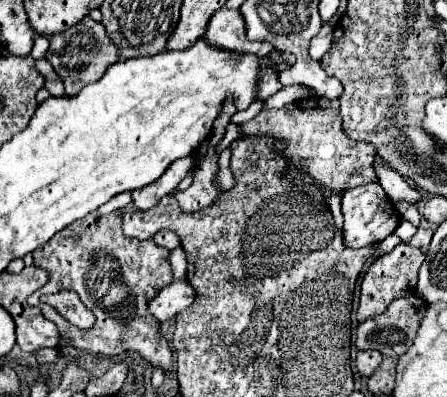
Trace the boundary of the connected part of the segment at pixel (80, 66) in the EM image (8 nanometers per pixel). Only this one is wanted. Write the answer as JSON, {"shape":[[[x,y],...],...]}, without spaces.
{"shape":[[[83,17],[77,25],[71,29],[51,35],[49,37],[49,51],[45,53],[45,59],[53,65],[61,81],[65,83],[65,95],[77,95],[85,85],[97,81],[105,69],[119,59],[119,51],[113,45],[113,41],[107,37],[105,27],[91,17]]]}

